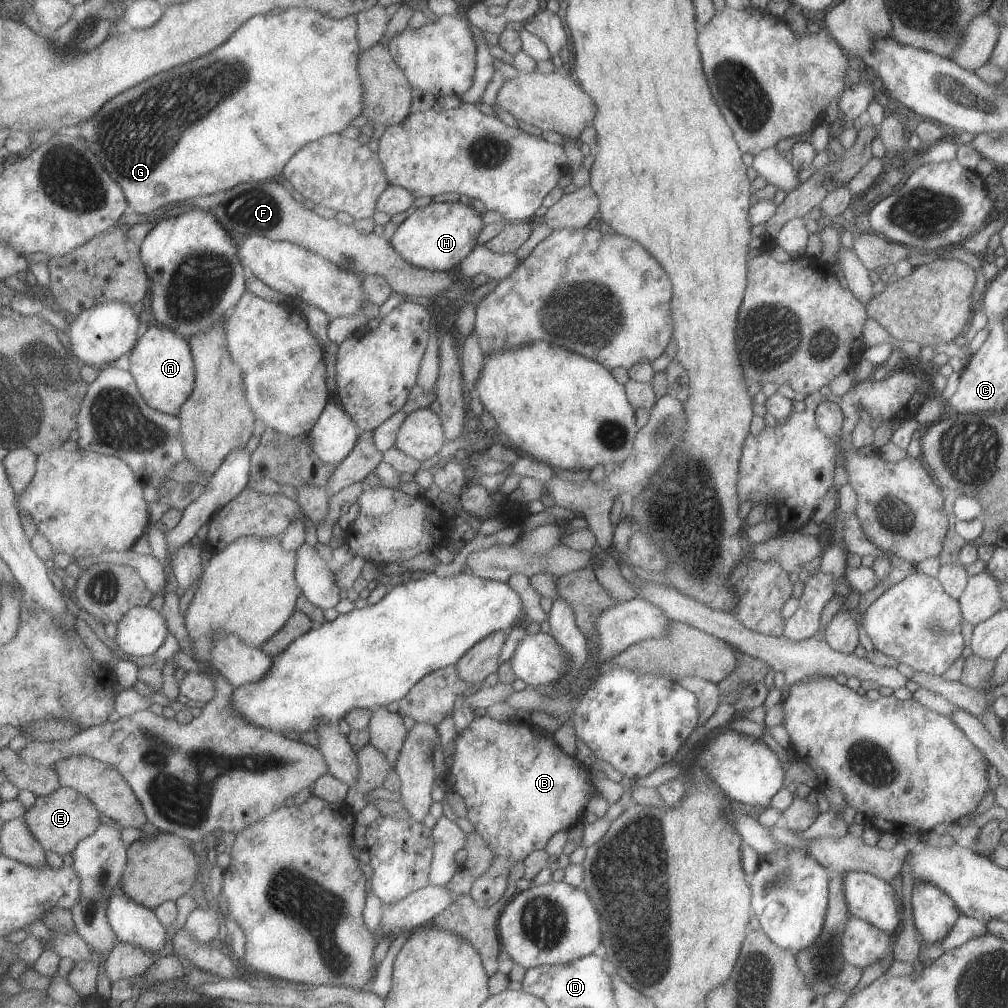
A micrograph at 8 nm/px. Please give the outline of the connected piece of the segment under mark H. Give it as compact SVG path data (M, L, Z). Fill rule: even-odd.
M459 201L431 202L424 207L414 207L410 215L396 226L388 243L406 263L414 267L432 271L455 270L461 260L474 249L483 225L481 214L470 205Z

